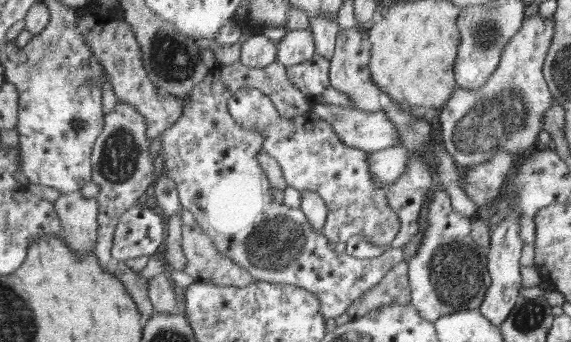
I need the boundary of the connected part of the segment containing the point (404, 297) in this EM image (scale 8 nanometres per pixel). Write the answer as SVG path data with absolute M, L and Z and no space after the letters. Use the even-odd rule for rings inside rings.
M410 263L397 265L389 277L377 287L365 293L365 297L357 300L351 308L345 311L352 320L367 315L370 311L387 305L409 305L412 304L412 290L410 287Z

